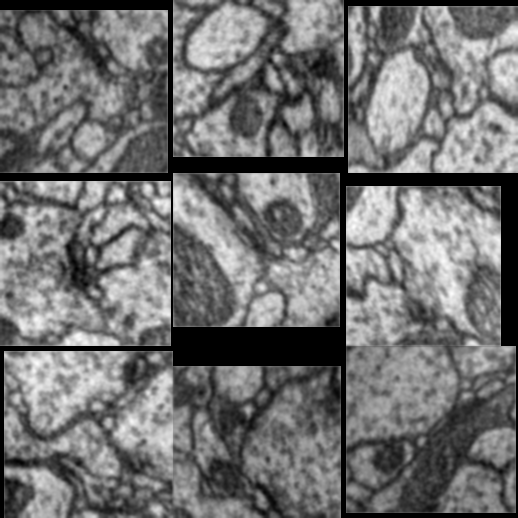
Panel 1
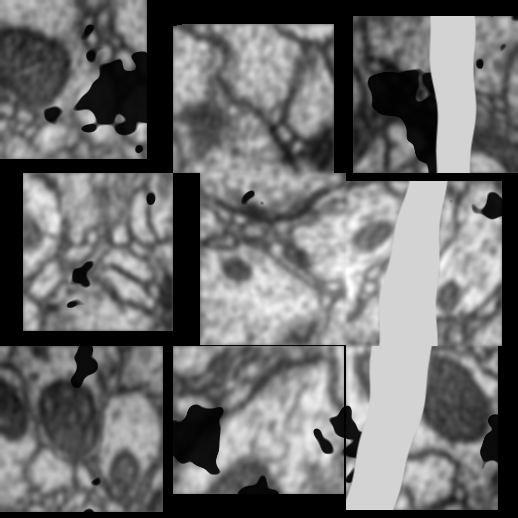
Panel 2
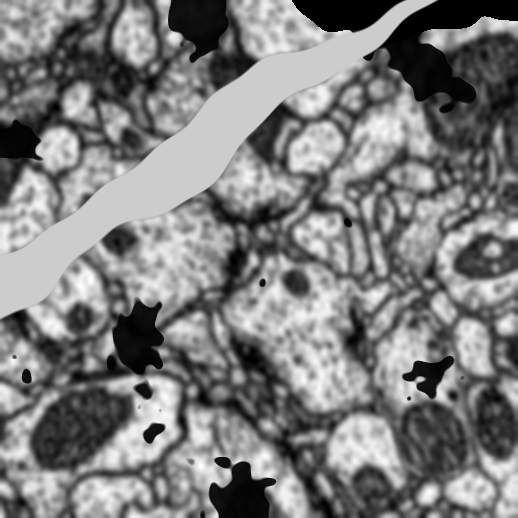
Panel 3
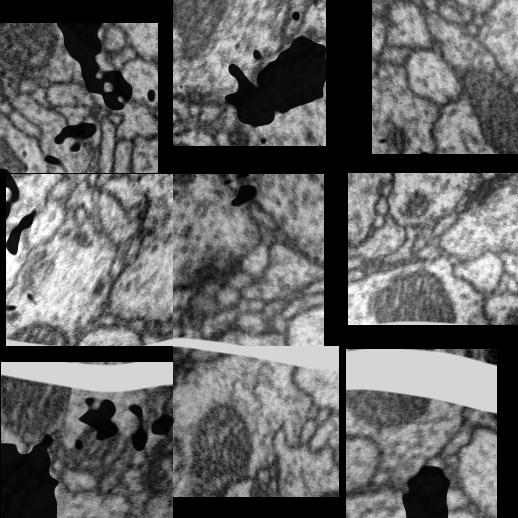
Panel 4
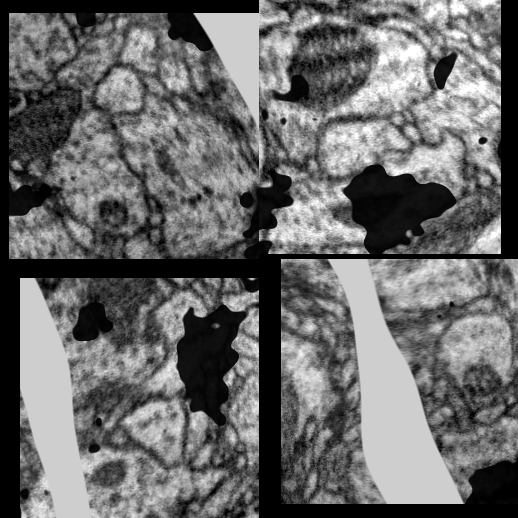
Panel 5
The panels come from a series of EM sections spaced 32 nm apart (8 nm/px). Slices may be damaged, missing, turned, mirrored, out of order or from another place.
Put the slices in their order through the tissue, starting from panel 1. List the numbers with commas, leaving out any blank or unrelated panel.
1, 2, 3, 4, 5

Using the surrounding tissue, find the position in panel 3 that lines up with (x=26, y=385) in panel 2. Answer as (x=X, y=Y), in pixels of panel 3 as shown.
(x=463, y=404)

